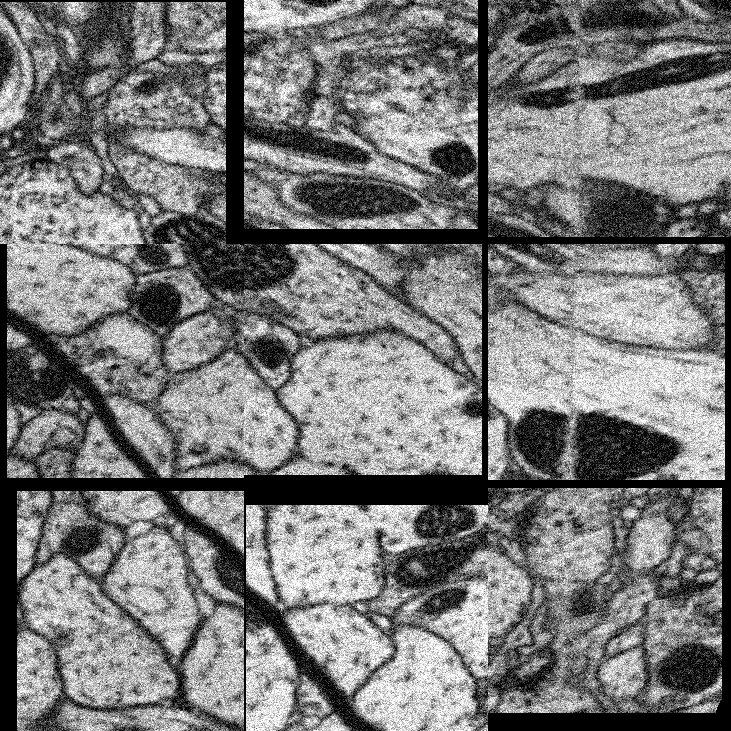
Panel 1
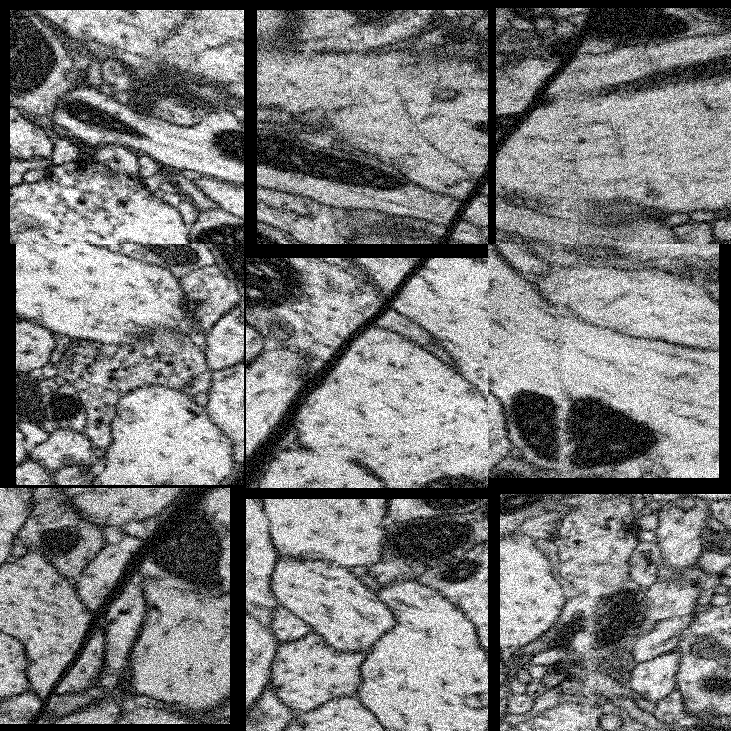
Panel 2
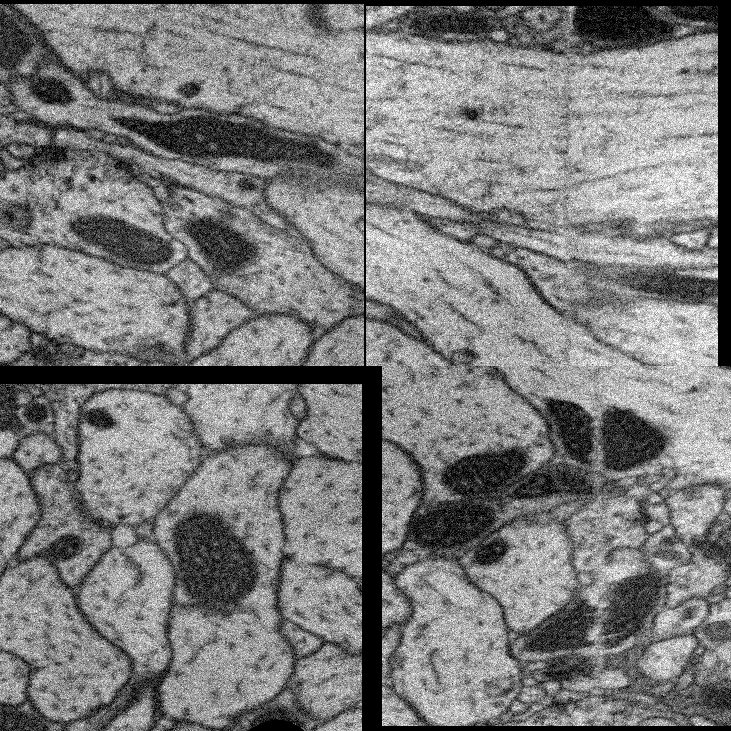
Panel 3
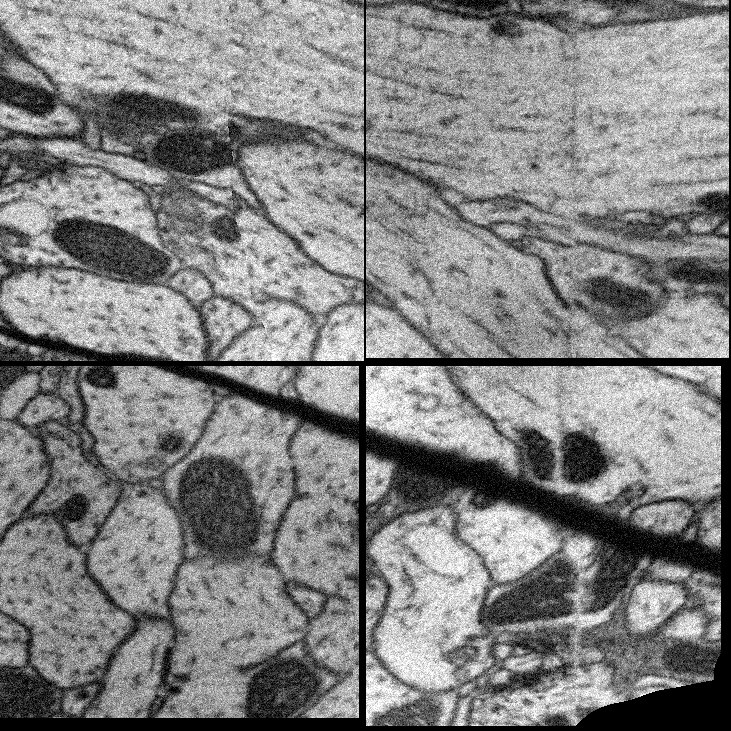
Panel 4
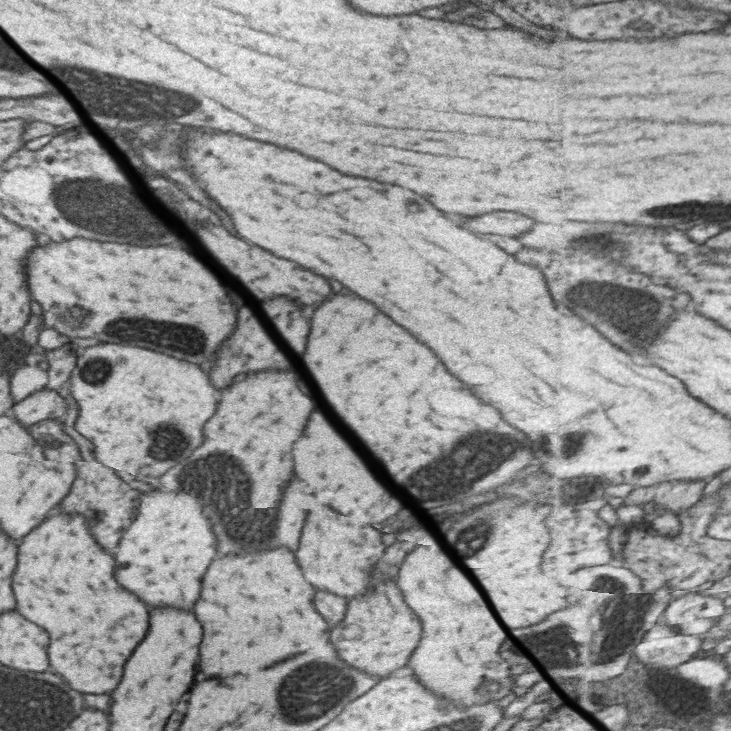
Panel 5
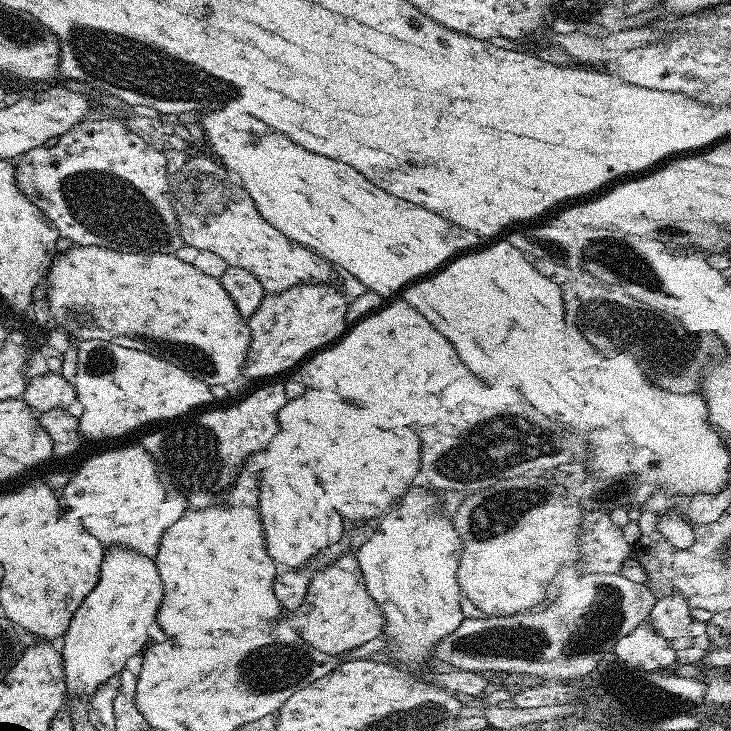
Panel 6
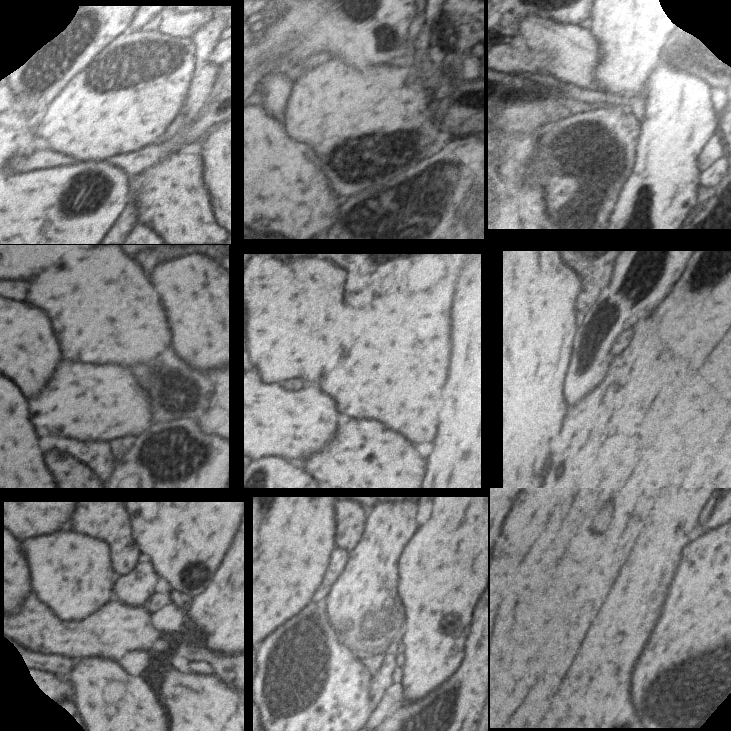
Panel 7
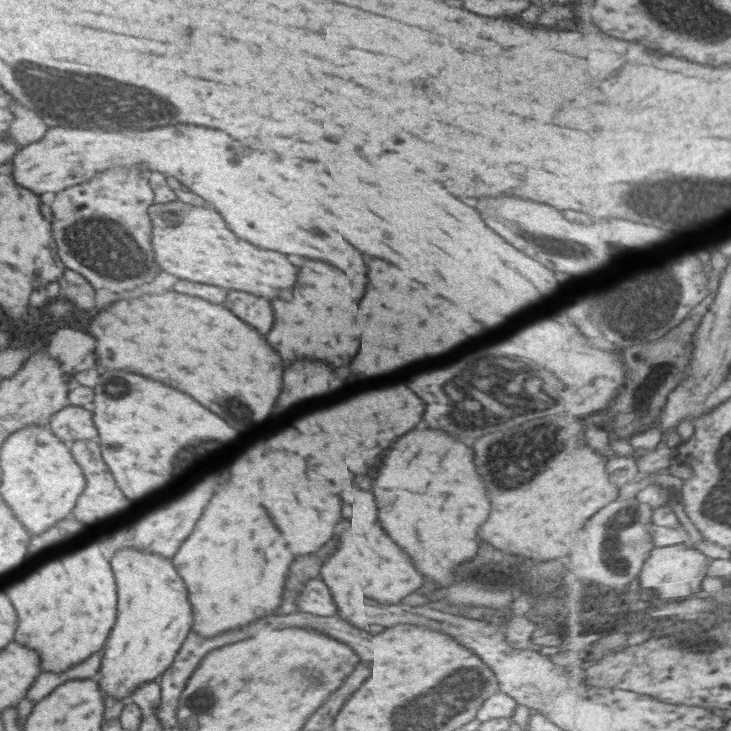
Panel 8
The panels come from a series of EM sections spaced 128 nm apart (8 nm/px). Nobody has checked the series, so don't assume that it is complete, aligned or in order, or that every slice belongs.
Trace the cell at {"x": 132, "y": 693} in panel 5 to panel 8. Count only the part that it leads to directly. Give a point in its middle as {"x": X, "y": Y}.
{"x": 154, "y": 618}

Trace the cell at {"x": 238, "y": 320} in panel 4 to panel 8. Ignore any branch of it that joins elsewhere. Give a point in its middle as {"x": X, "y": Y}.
{"x": 256, "y": 312}

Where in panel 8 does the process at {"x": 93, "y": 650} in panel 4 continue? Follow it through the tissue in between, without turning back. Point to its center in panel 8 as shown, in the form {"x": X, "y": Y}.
{"x": 65, "y": 594}

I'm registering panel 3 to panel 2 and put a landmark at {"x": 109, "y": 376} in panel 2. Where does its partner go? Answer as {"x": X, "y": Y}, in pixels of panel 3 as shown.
{"x": 77, "y": 388}

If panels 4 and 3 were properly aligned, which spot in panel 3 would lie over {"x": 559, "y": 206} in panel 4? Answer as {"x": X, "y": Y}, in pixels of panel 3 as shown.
{"x": 554, "y": 220}

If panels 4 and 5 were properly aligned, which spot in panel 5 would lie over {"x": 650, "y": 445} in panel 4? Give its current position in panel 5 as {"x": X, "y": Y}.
{"x": 649, "y": 438}

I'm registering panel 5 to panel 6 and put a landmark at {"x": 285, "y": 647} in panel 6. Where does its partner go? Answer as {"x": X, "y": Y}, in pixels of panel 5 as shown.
{"x": 334, "y": 661}

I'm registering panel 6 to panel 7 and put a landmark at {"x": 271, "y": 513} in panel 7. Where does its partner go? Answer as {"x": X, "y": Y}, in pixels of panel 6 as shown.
{"x": 196, "y": 348}

